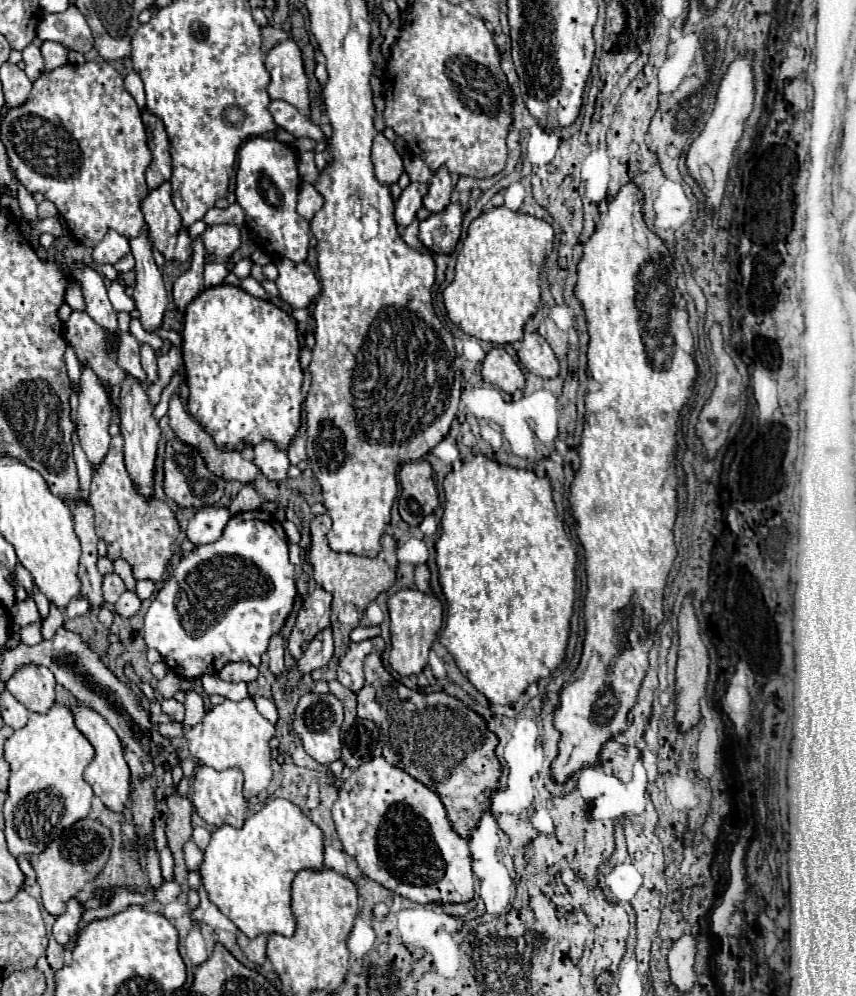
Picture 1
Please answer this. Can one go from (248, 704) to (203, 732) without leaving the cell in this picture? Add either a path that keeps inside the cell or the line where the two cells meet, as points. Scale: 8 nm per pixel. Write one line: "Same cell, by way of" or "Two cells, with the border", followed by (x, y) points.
Same cell, by way of (244, 716), (207, 724)

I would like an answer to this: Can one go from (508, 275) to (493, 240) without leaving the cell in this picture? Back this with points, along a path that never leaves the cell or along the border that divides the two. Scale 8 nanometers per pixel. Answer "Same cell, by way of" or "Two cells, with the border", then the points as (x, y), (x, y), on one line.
Same cell, by way of (501, 257)

